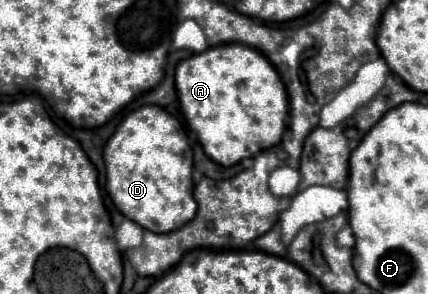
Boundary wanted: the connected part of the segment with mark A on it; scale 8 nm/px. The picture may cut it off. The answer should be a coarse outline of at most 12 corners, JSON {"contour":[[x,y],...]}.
{"contour":[[256,48],[176,66],[188,126],[214,162],[278,146],[288,94]]}

